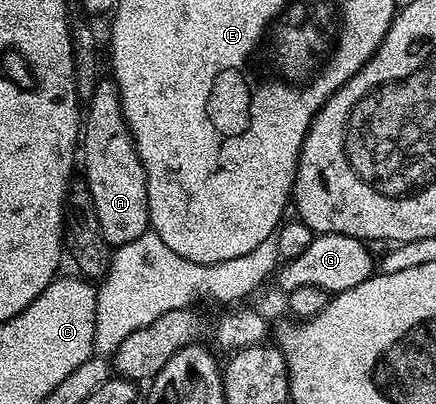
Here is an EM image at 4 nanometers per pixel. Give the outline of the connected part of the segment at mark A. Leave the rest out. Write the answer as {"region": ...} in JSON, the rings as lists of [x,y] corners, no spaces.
{"region":[[[106,81],[99,82],[98,86],[94,89],[93,95],[89,96],[88,103],[90,103],[90,111],[88,107],[88,114],[84,119],[84,136],[80,141],[81,148],[86,149],[86,174],[84,174],[84,180],[86,187],[91,191],[92,201],[95,203],[96,215],[99,217],[103,237],[106,239],[107,244],[121,245],[131,242],[133,239],[140,238],[150,227],[150,194],[148,193],[148,185],[146,184],[146,169],[134,144],[134,134],[130,131],[130,126],[126,124],[126,117],[122,112],[122,97],[118,93],[117,86],[110,81],[107,81],[107,83]]]}

